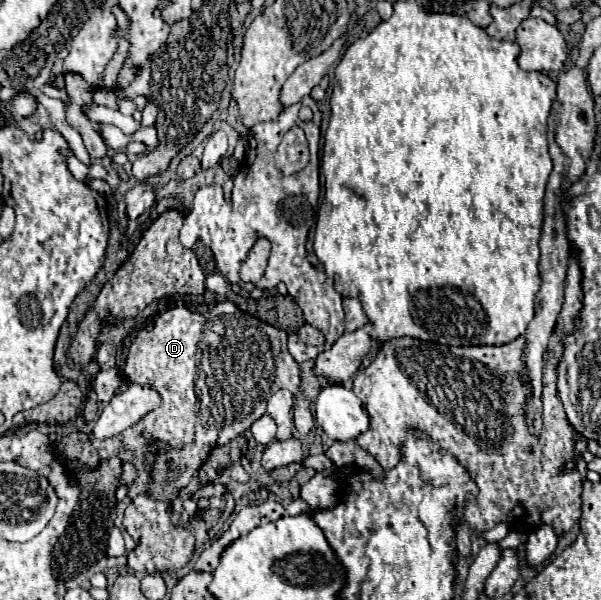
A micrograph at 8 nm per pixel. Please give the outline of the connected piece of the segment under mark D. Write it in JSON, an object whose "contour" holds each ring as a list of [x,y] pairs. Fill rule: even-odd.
{"contour":[[[224,301],[206,315],[192,313],[182,305],[162,311],[156,317],[152,330],[141,329],[136,333],[128,349],[122,373],[130,383],[148,385],[160,393],[160,405],[142,419],[142,437],[148,441],[148,449],[154,449],[146,459],[150,467],[150,491],[138,495],[126,507],[122,521],[126,533],[130,533],[138,541],[136,549],[132,551],[134,555],[128,555],[128,567],[138,573],[176,571],[192,559],[194,535],[190,529],[172,525],[168,505],[176,499],[180,489],[184,489],[192,481],[194,473],[202,467],[214,447],[226,445],[228,441],[236,439],[266,413],[266,403],[272,393],[282,387],[290,389],[294,395],[296,391],[300,391],[300,369],[286,349],[284,331],[240,311],[234,303]]]}

